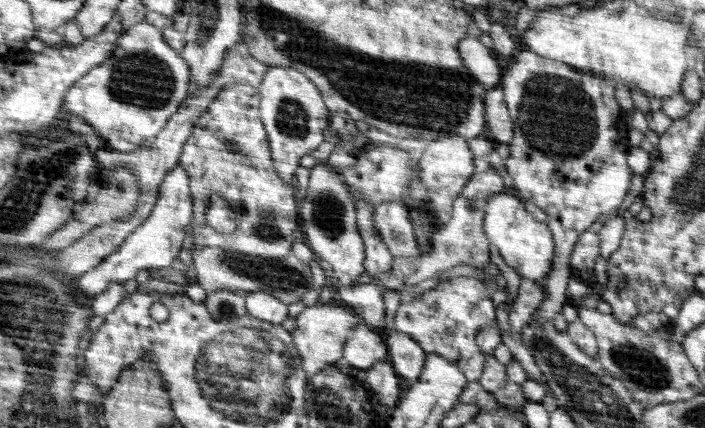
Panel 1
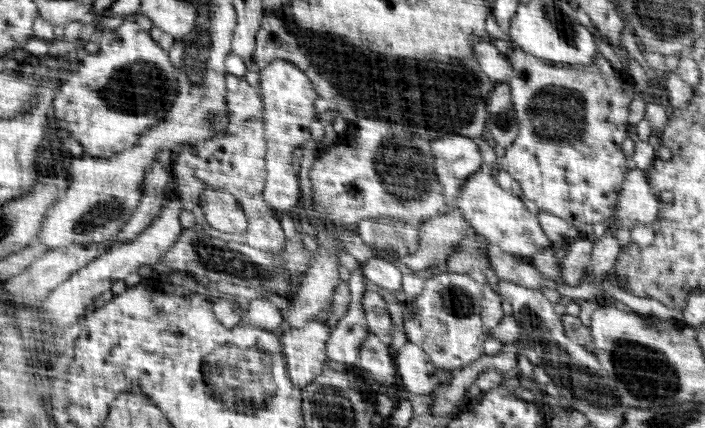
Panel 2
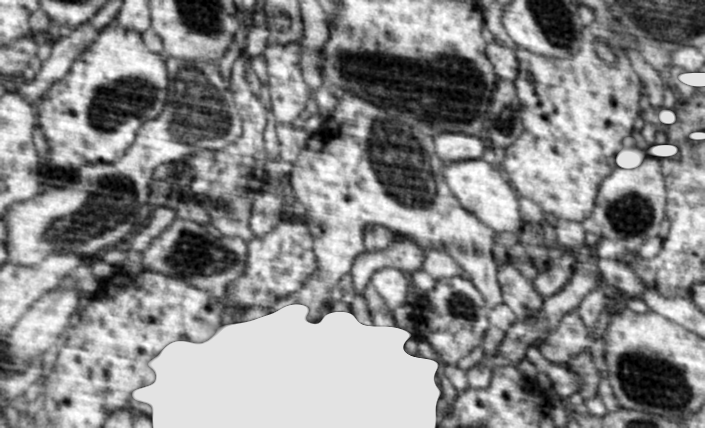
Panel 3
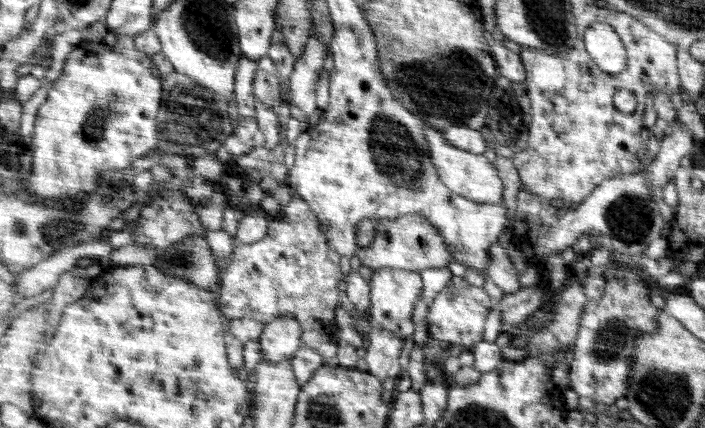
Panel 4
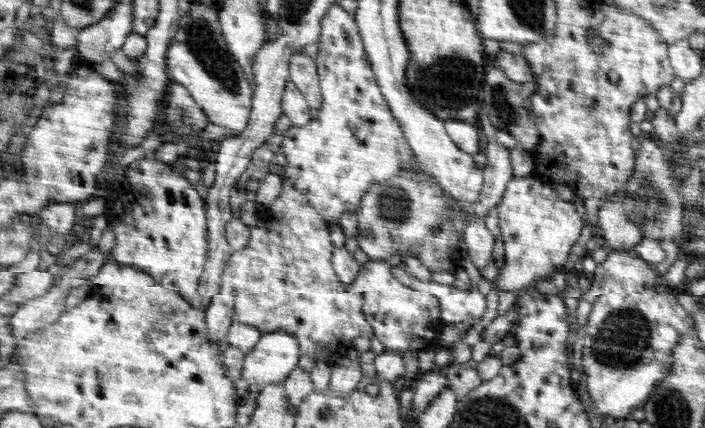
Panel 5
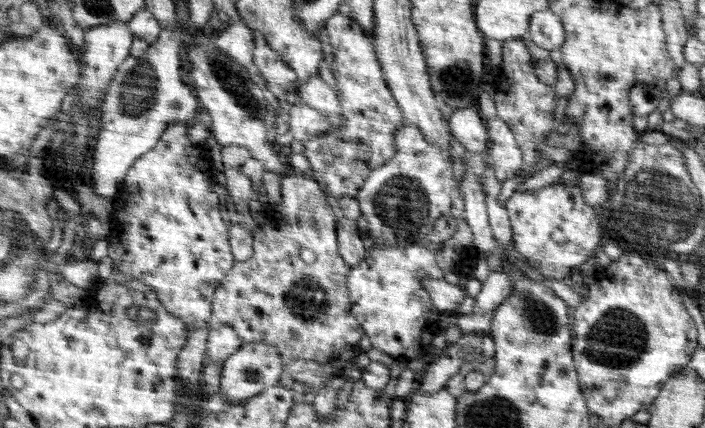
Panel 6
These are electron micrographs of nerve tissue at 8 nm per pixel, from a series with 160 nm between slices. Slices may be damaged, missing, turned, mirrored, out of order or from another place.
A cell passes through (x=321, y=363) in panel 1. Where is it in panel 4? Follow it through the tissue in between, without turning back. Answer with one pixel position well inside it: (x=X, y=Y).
(x=276, y=386)

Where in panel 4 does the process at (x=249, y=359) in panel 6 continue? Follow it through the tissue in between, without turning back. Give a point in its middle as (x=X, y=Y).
(x=281, y=339)

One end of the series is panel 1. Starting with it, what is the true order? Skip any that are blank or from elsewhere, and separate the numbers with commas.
1, 2, 3, 4, 5, 6

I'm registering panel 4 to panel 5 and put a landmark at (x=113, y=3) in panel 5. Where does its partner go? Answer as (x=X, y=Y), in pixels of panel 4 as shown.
(x=121, y=3)

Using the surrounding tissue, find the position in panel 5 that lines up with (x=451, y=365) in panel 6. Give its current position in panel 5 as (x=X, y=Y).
(x=459, y=365)

